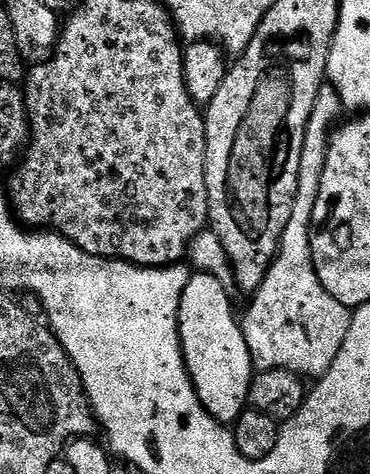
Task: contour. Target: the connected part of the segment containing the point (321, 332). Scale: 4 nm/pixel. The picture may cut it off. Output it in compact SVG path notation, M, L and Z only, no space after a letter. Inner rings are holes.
M330 84L321 86L319 88L319 96L315 96L315 108L311 112L311 120L307 124L305 135L303 136L303 156L299 159L299 188L297 189L297 195L295 196L295 206L291 208L291 220L287 220L287 228L283 228L283 236L281 237L281 243L277 249L277 256L274 258L271 268L263 280L263 284L257 289L257 293L252 295L250 302L253 303L250 304L249 311L246 312L245 318L243 314L243 329L245 332L245 339L247 340L247 348L251 352L251 356L253 357L258 371L286 370L287 372L295 372L306 380L320 380L321 377L329 371L331 364L335 364L335 356L339 356L339 348L343 348L343 340L347 340L347 328L351 328L353 315L350 307L339 304L339 300L335 300L335 296L331 296L327 292L327 288L323 288L323 284L319 284L319 276L315 272L315 264L311 260L311 240L309 239L308 233L303 232L303 222L301 226L301 209L305 209L305 212L312 211L315 200L319 196L319 184L321 183L321 177L323 176L325 157L329 151L329 139L335 127L342 121L343 115L341 114L343 114L343 107L339 92Z

